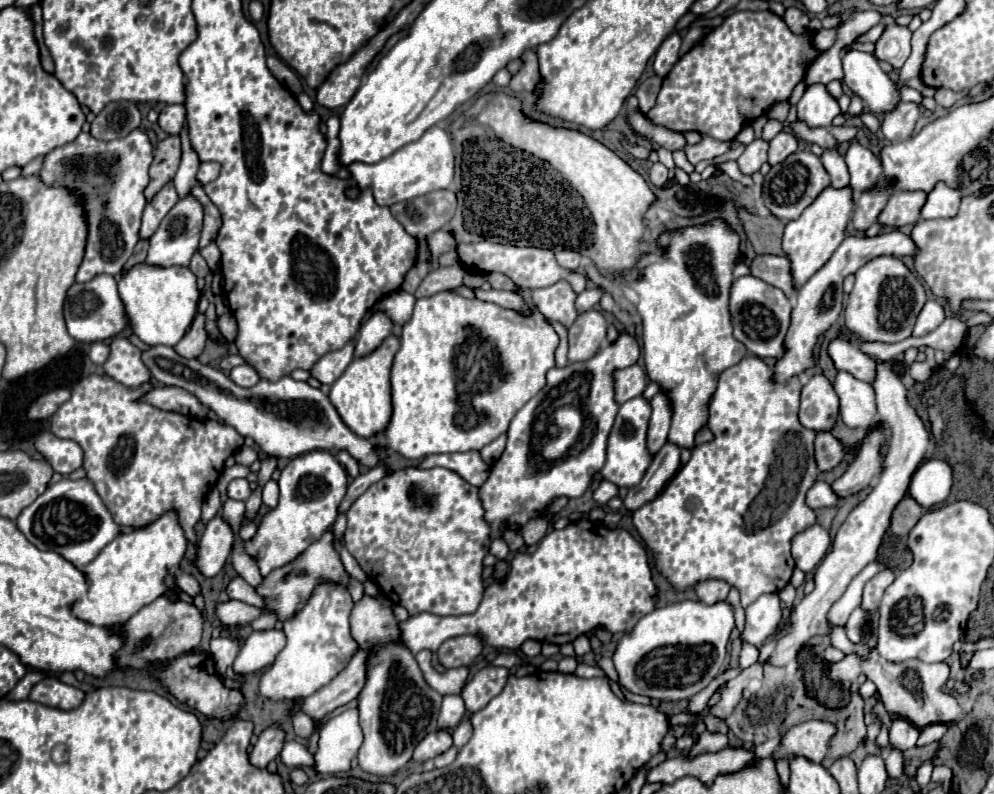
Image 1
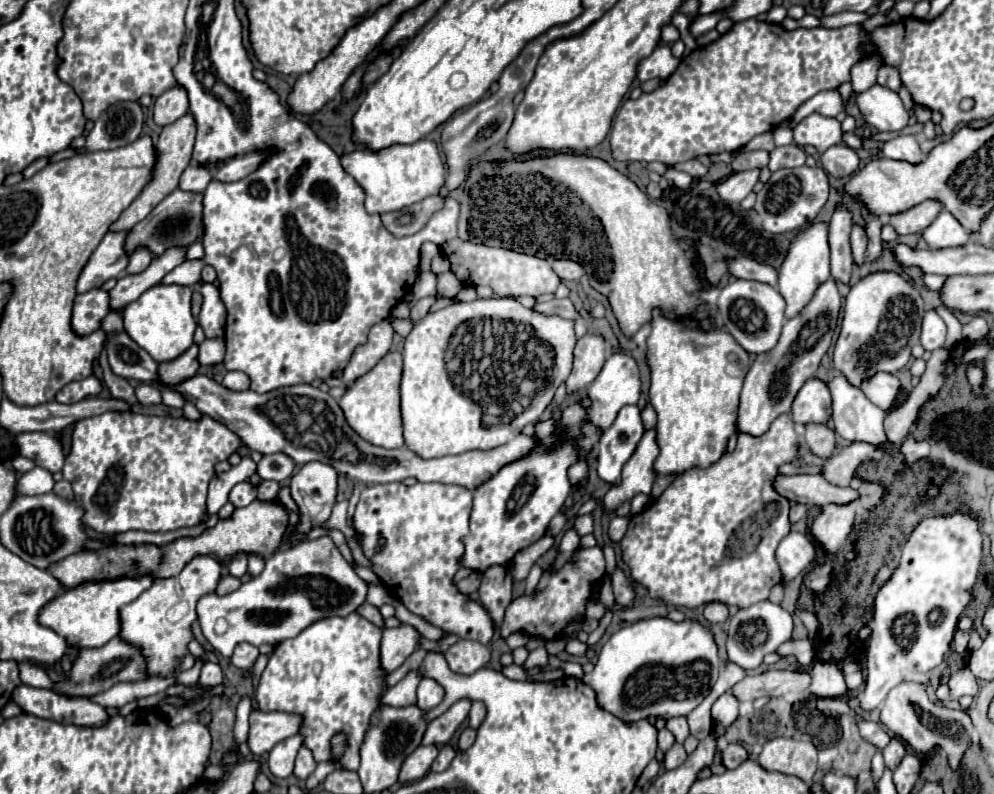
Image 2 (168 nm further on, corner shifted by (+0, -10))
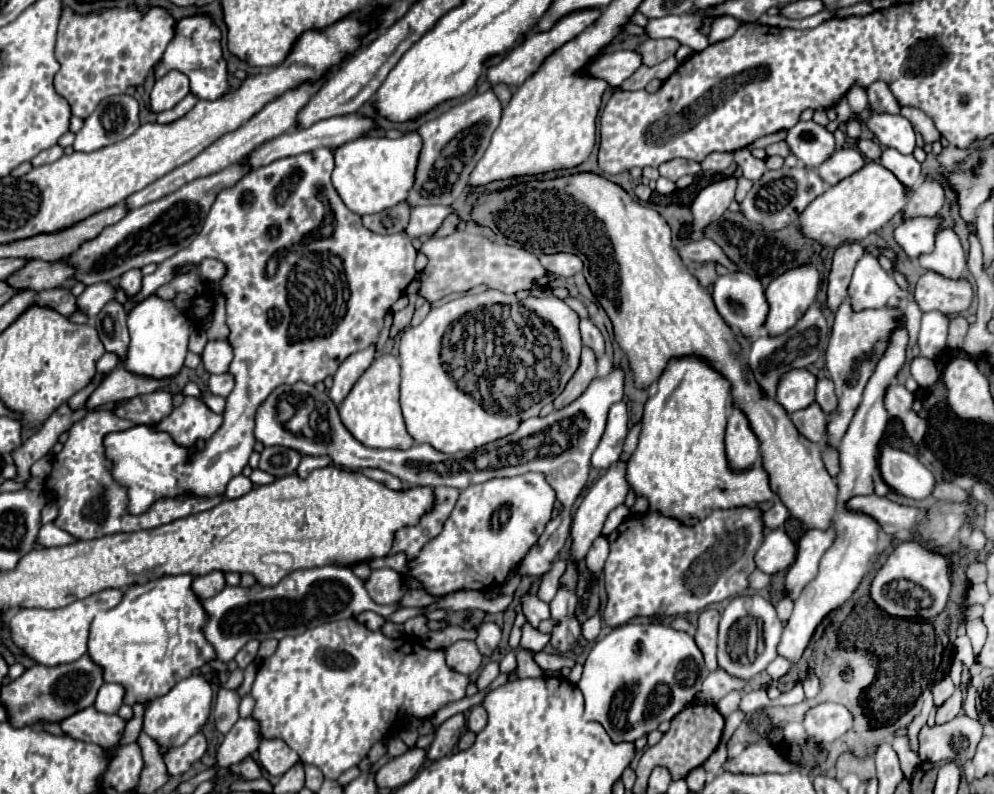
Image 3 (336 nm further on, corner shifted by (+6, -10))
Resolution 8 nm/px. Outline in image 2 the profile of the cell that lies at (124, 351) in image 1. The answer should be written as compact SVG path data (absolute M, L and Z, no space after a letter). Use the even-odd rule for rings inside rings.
M140 384L136 388L136 398L142 406L152 406L152 404L160 404L160 388L156 384Z

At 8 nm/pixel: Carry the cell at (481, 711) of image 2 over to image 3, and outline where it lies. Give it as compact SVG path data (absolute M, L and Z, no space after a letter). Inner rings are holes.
M474 706L468 714L466 726L470 732L480 732L486 726L486 710L482 706Z

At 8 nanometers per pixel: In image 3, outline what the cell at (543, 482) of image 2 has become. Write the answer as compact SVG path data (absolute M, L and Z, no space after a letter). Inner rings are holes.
M520 474L514 478L492 478L462 490L444 530L430 540L420 556L410 562L412 576L434 596L456 590L494 590L500 588L514 566L538 542L552 516L556 494L544 474Z

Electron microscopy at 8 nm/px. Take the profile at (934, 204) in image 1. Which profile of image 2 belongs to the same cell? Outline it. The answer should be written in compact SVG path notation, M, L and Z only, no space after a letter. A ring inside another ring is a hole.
M942 210L938 218L924 230L922 238L932 250L966 246L970 242L970 234L964 230L964 226L960 226L960 222L956 222L956 218L946 210Z

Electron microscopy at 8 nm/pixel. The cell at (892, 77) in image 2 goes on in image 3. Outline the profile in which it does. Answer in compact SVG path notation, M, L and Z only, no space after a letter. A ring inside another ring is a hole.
M882 80L874 82L874 84L870 84L866 88L866 92L868 92L870 110L874 110L874 112L890 112L890 114L900 112L900 104L894 98L894 94L890 92L890 88L886 86L886 82L882 82Z

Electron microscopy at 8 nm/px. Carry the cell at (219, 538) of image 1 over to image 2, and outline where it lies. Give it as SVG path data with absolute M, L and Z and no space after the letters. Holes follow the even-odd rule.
M196 556L186 568L166 580L154 580L152 586L136 600L120 608L120 638L140 650L146 662L146 674L150 678L172 676L184 656L188 654L188 642L194 640L192 624L196 616L196 602L204 594L216 590L222 568L210 556Z

